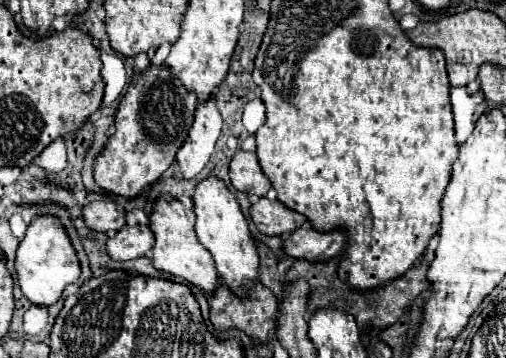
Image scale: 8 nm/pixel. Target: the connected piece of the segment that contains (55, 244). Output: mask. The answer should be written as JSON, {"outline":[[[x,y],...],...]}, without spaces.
{"outline":[[[40,214],[30,222],[26,236],[22,238],[16,252],[16,274],[18,274],[18,284],[24,296],[38,306],[56,304],[64,288],[68,284],[78,282],[80,262],[78,262],[76,250],[70,242],[66,228],[54,214]]]}

